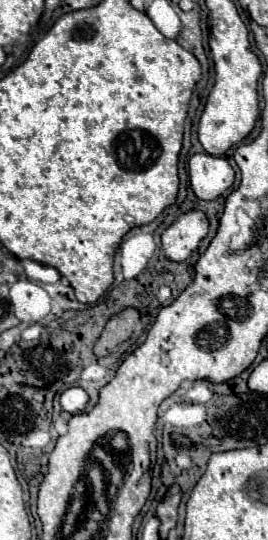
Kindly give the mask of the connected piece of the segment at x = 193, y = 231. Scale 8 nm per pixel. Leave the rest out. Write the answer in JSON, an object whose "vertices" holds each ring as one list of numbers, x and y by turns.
{"vertices":[[193,209,183,213,161,235,165,255,171,261,185,261,199,247,199,241,207,235,207,227,209,221,203,211]]}

